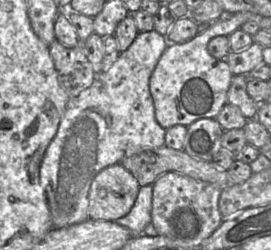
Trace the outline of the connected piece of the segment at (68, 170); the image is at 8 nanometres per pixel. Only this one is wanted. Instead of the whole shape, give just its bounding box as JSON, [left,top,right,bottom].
[40,30,169,228]

